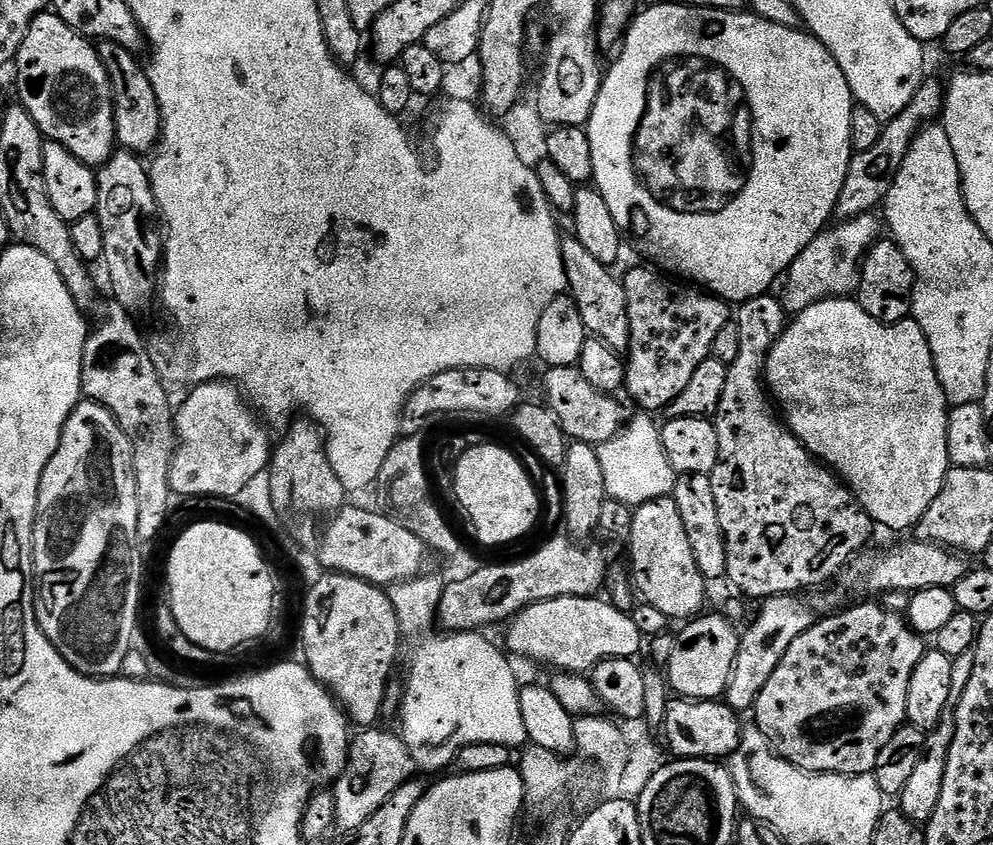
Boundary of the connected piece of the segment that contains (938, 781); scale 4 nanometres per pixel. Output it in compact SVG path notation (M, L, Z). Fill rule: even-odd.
M974 651L967 652L953 660L954 675L950 681L950 702L944 712L942 722L936 727L935 732L927 733L922 750L922 758L918 758L918 767L914 770L910 782L906 782L906 790L898 797L899 811L904 816L913 820L918 825L927 825L932 819L934 810L938 810L938 798L942 798L942 778L946 778L946 762L948 761L948 751L954 738L956 729L956 710L958 702L962 702L962 690L966 690L966 682L970 682L970 674L974 670Z

